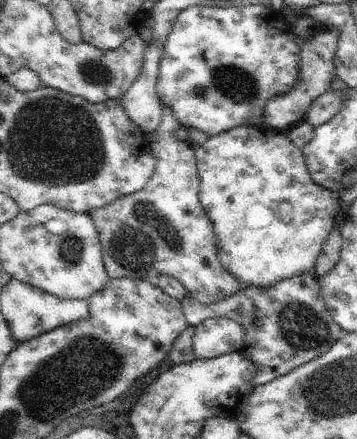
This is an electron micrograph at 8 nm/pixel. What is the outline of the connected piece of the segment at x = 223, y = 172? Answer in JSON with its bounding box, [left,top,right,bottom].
[194,126,340,290]

